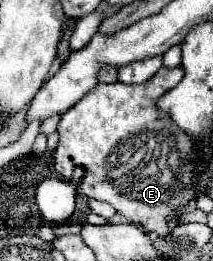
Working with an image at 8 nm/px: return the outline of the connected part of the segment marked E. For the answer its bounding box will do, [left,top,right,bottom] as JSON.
[55,67,195,237]

